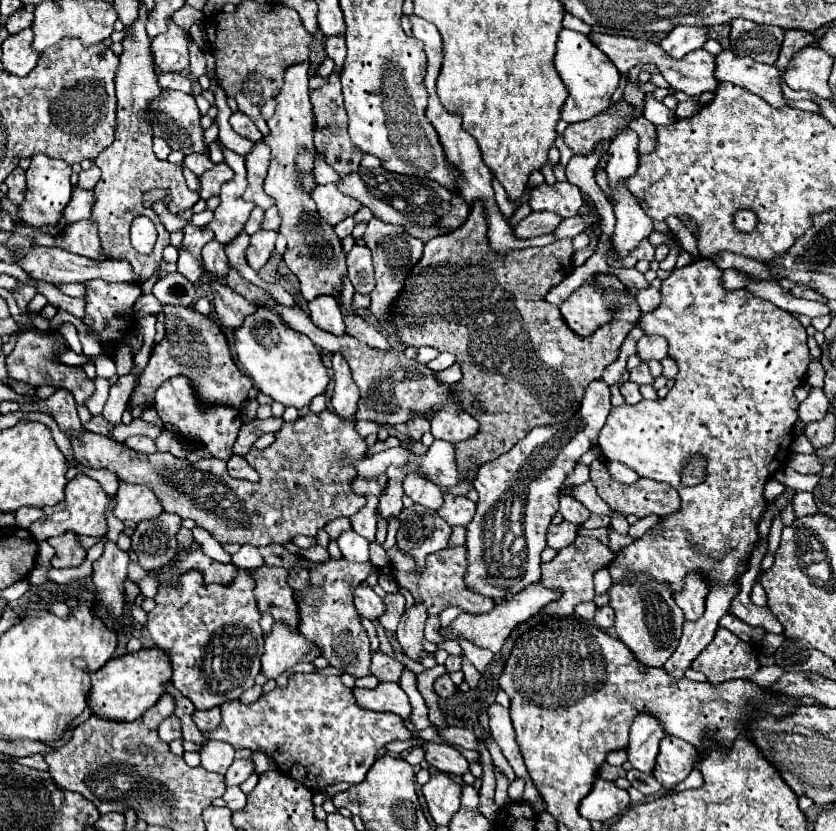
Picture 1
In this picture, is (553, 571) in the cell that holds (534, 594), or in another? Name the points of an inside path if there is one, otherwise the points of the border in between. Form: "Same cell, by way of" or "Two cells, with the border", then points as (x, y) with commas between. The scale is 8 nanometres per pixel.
Two cells, with the border (511, 632), (518, 624), (539, 614), (546, 604), (559, 598), (558, 591), (544, 588), (540, 583), (537, 583)

